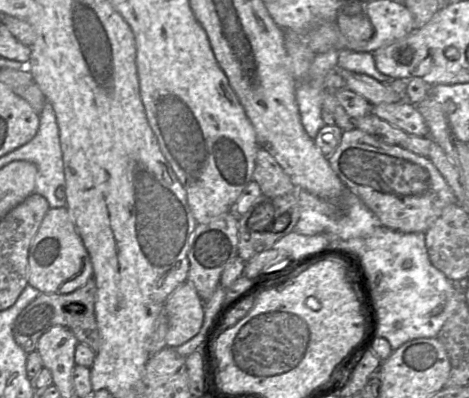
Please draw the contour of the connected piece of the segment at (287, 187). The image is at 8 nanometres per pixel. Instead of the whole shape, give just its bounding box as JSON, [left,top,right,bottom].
[252,147,294,198]

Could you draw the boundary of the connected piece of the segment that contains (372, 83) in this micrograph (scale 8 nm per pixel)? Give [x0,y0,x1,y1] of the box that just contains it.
[335,68,404,105]

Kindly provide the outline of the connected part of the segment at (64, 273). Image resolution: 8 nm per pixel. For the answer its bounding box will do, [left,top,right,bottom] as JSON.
[28,207,93,294]

